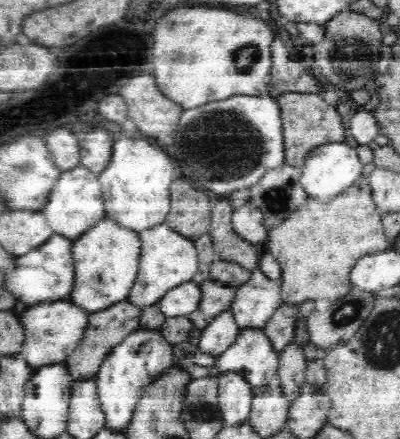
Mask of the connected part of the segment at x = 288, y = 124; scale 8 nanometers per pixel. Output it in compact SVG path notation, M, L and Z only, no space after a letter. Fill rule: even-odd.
M285 91L278 96L277 101L282 118L284 160L287 164L301 169L311 149L322 144L347 140L342 116L336 107L323 101L318 93Z

